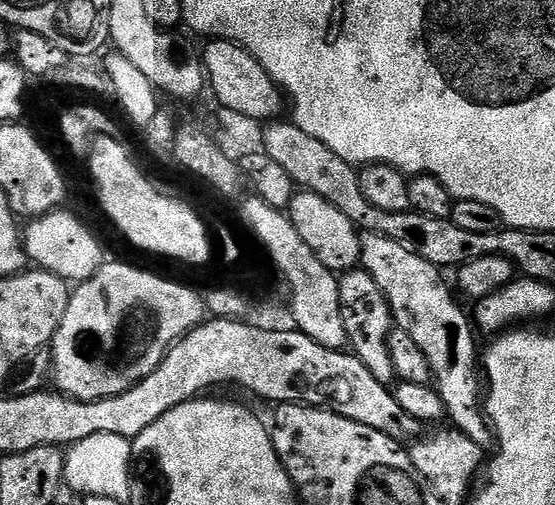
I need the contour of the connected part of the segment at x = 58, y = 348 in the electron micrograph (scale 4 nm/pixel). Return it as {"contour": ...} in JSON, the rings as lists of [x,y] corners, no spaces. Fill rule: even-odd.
{"contour":[[[103,263],[96,275],[91,276],[89,280],[81,281],[71,291],[68,310],[64,310],[64,318],[56,330],[52,343],[49,345],[48,351],[52,361],[53,387],[61,392],[62,395],[71,396],[74,400],[103,400],[109,396],[127,392],[133,384],[138,384],[144,378],[148,378],[148,374],[152,374],[152,370],[156,370],[156,366],[160,366],[160,362],[166,357],[166,351],[181,336],[186,336],[197,324],[203,323],[207,316],[206,302],[201,291],[198,293],[196,289],[189,288],[186,284],[177,284],[174,280],[165,280],[164,277],[157,276],[154,272],[145,272],[142,268],[133,268],[130,264]]]}

